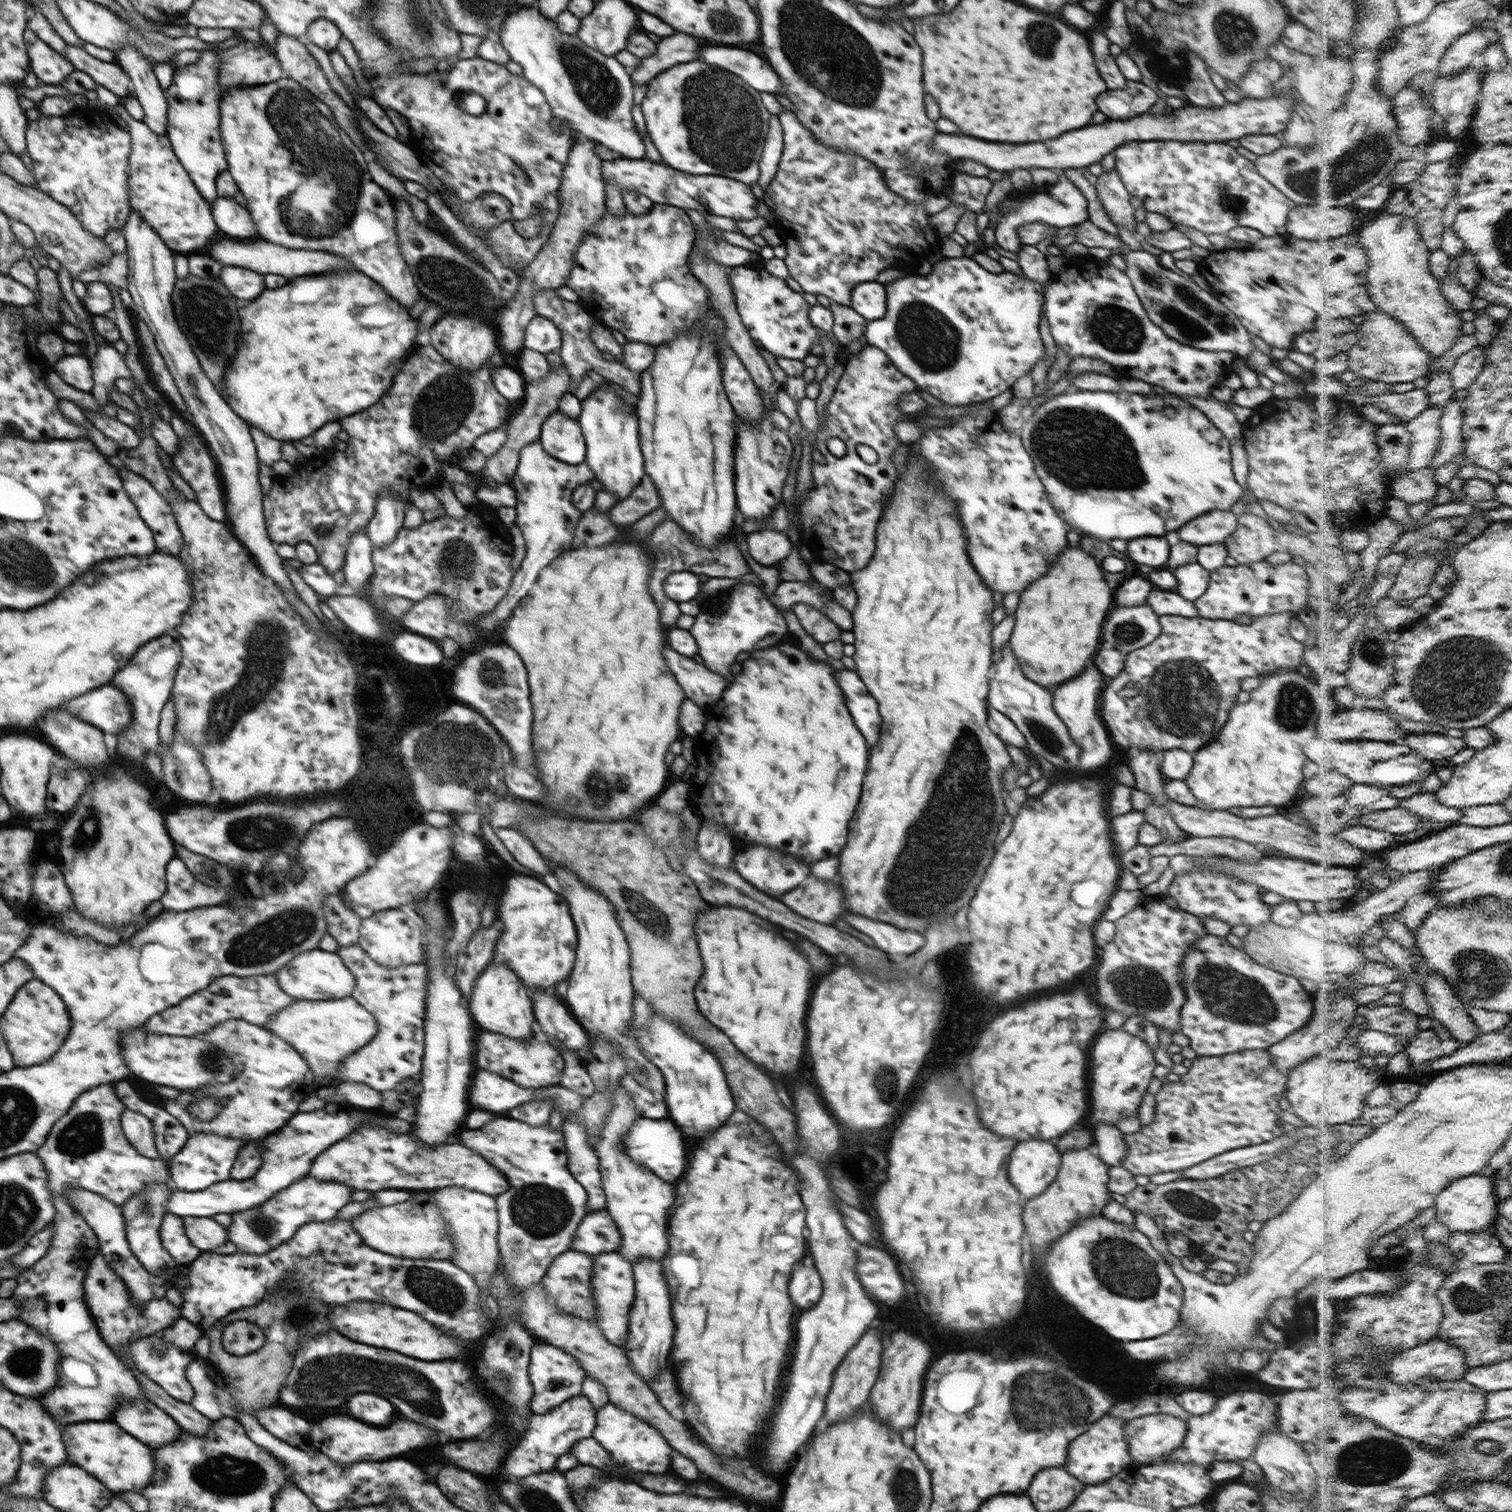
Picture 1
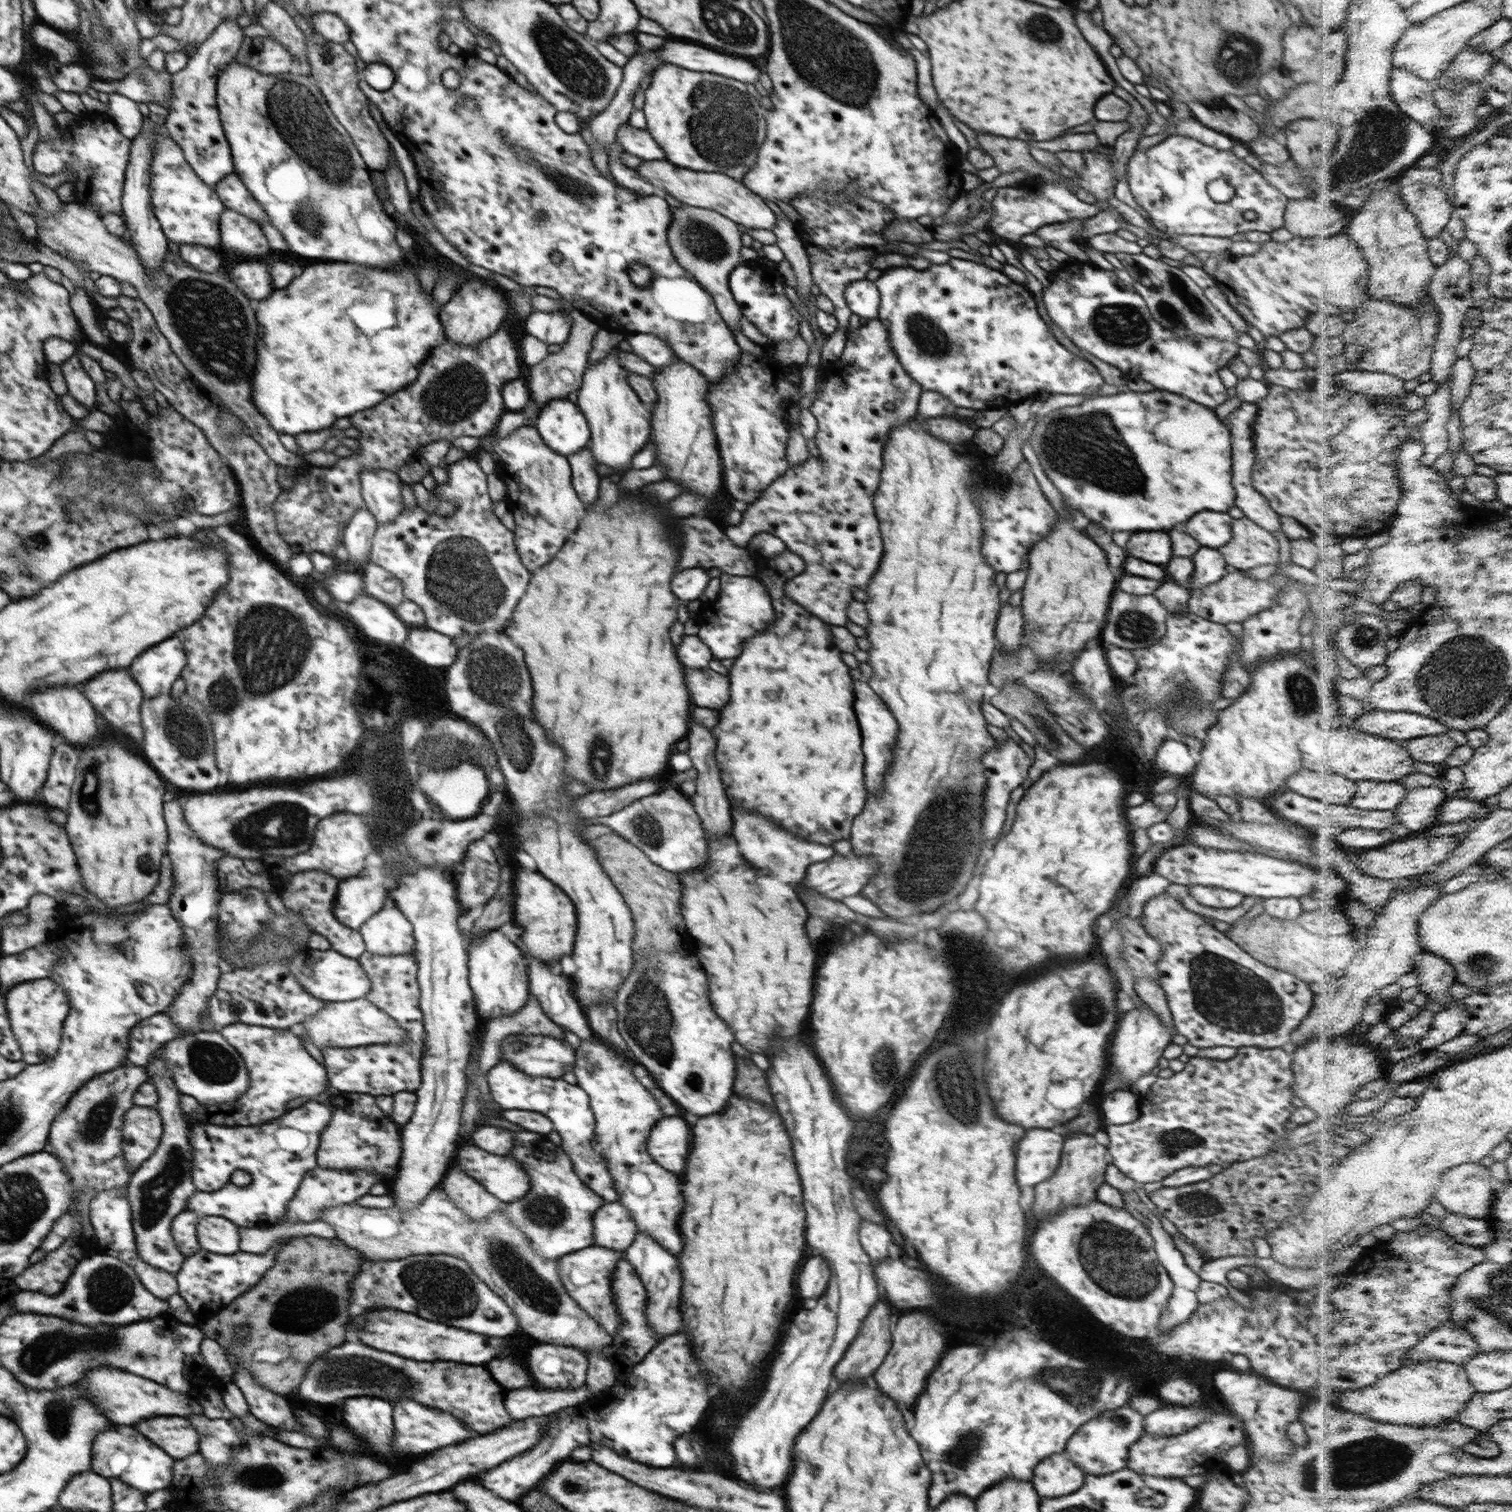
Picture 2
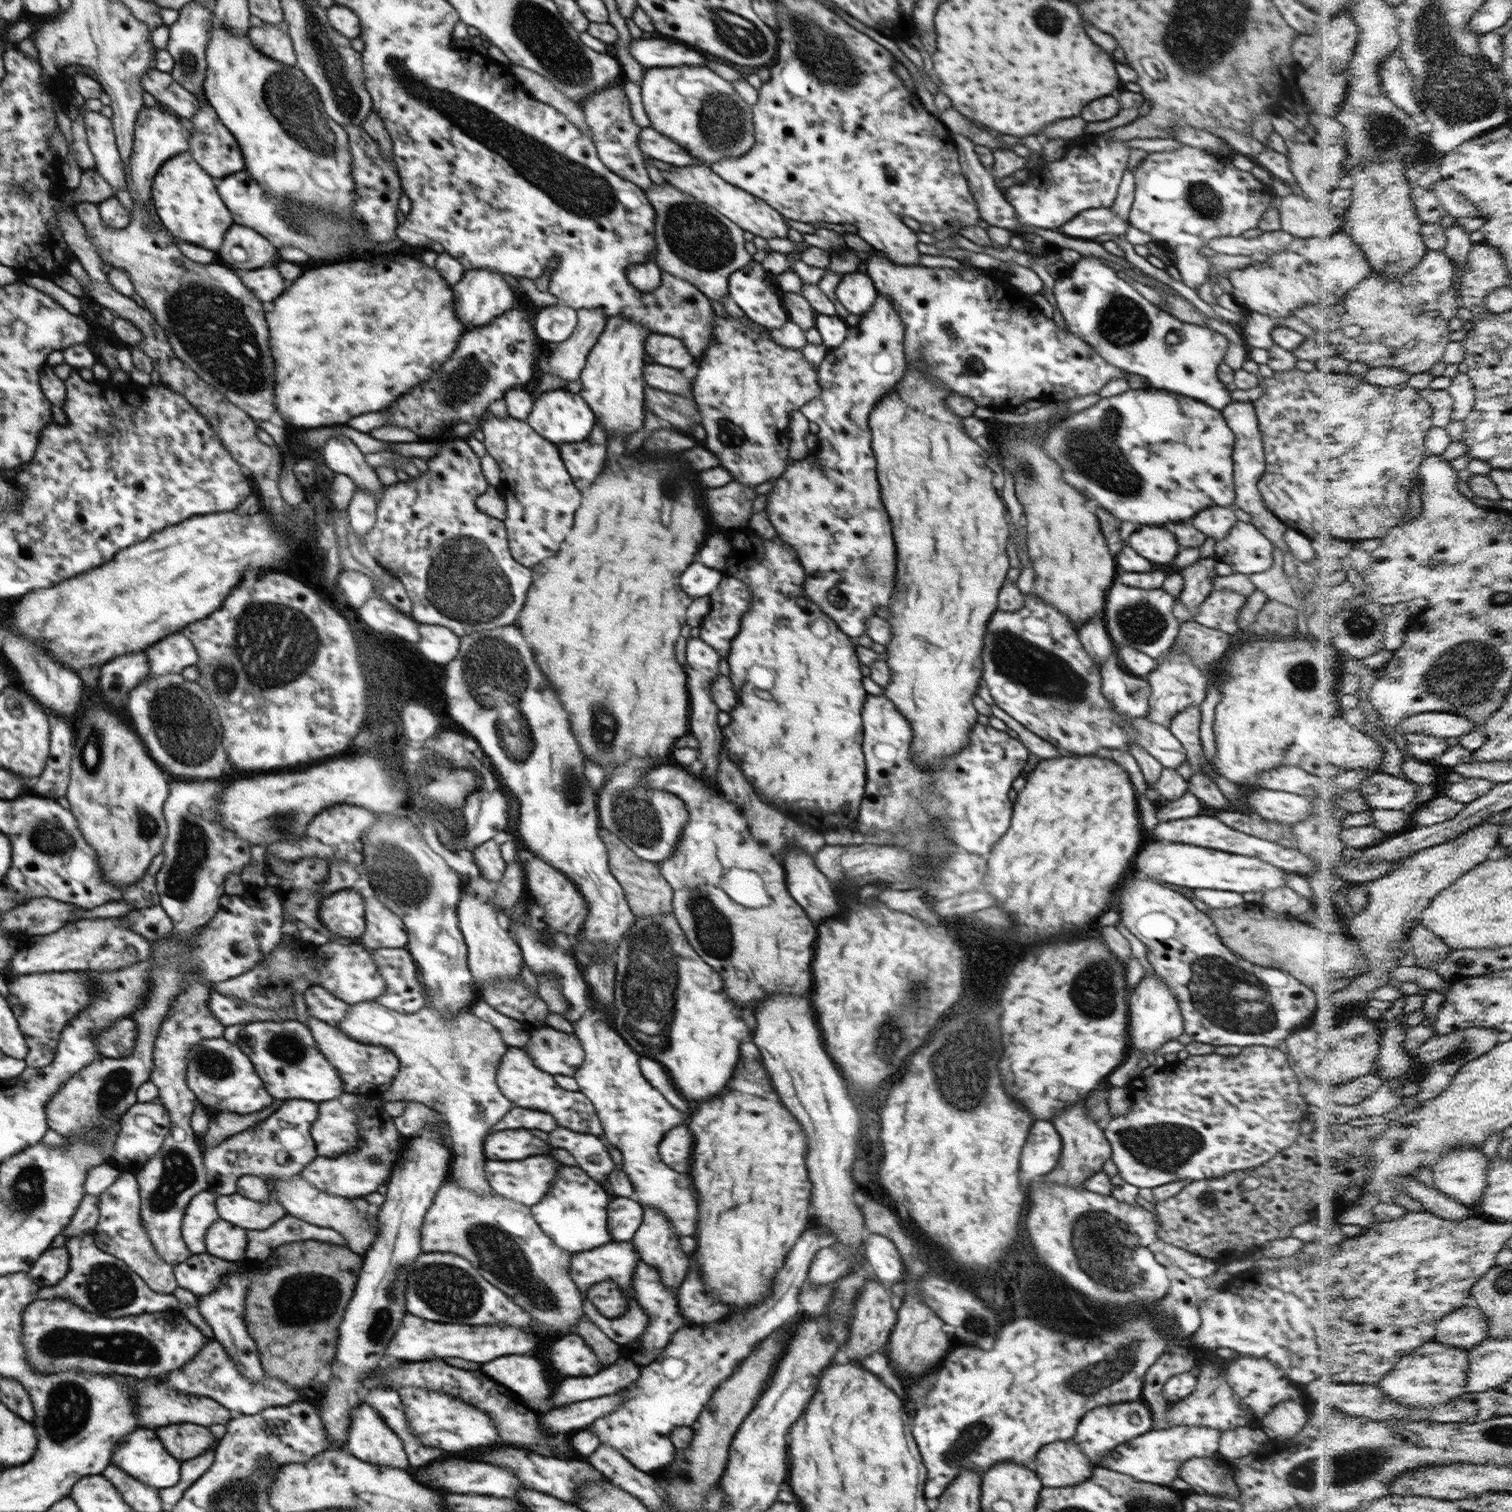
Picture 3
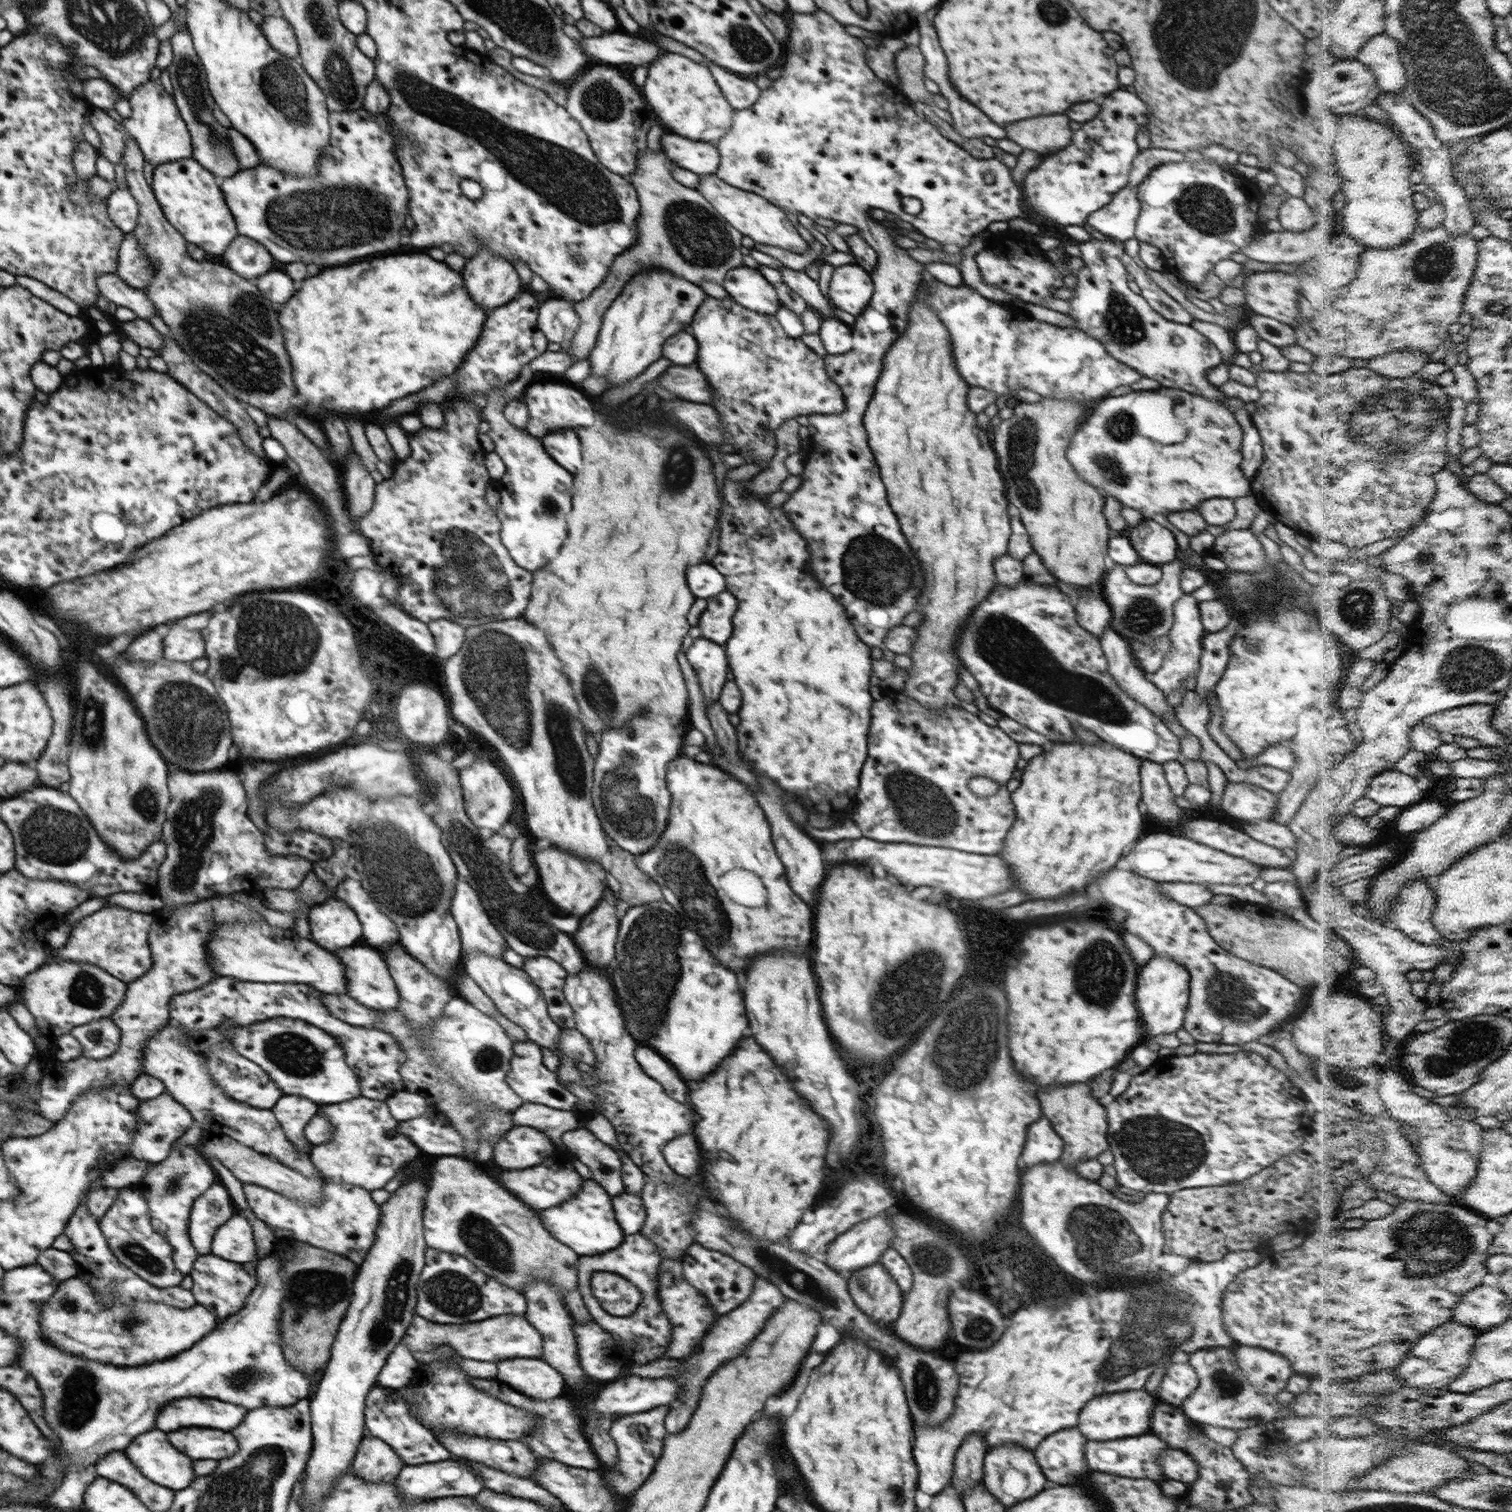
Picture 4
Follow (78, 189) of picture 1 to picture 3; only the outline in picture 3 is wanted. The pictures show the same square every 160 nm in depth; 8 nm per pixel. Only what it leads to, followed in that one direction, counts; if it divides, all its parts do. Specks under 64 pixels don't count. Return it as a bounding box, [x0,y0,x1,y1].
[85,110,128,196]

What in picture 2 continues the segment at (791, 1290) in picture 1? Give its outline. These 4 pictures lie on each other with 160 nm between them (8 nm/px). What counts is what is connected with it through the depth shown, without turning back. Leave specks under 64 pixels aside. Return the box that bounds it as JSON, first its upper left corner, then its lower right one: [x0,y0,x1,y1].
[795,1256,830,1300]

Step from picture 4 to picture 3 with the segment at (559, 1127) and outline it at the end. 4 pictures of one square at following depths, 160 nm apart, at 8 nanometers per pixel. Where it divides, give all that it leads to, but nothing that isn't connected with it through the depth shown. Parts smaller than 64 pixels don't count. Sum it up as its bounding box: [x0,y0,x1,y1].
[491,1106,559,1132]

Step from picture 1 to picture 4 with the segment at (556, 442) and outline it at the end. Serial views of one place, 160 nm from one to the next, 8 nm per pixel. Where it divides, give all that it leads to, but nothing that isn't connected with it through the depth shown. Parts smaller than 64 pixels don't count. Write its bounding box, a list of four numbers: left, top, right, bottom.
[521,378,596,439]

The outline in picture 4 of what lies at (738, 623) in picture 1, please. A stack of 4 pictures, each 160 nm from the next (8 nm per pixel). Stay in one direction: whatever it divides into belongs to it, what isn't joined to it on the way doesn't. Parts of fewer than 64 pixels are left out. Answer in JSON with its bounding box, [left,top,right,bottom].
[699,590,738,646]

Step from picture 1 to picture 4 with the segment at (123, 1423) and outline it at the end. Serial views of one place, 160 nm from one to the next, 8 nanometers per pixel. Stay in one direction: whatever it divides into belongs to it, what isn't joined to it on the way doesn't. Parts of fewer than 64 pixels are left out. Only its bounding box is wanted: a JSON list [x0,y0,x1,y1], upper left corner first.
[168,1428,238,1460]

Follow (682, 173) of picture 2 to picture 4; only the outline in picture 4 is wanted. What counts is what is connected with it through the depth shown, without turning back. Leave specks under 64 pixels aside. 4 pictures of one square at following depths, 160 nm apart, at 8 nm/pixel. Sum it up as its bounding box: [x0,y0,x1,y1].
[696,173,810,254]

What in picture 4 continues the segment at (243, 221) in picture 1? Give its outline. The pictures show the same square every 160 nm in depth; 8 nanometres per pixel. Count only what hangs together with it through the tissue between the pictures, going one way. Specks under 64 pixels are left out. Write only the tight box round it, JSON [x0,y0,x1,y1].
[223,236,274,280]

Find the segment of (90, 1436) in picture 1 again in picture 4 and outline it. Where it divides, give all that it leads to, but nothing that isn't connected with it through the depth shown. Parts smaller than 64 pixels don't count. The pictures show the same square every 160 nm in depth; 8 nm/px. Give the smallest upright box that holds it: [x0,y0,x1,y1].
[125,1430,195,1491]

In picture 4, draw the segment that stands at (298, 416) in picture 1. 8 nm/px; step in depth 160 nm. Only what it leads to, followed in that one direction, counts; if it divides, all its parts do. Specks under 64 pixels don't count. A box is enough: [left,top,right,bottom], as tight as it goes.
[278,254,486,418]

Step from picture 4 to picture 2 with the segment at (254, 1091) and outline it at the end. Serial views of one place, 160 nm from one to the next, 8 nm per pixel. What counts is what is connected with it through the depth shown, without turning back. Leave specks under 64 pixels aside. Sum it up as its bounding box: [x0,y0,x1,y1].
[152,1031,250,1102]

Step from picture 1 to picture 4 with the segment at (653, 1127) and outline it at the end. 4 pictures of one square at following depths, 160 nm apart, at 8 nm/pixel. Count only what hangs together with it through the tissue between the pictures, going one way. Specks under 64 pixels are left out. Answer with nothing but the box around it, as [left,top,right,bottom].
[662,1134,700,1177]

